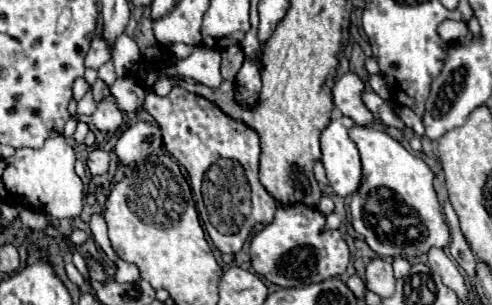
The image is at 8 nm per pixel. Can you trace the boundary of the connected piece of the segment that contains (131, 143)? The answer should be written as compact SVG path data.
M132 123L118 139L114 151L120 167L132 167L162 147L160 129L150 123Z

